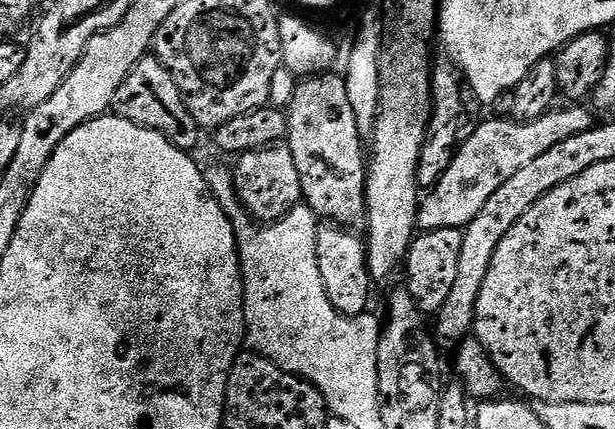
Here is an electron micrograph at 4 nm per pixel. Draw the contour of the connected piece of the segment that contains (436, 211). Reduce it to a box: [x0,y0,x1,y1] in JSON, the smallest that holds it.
[417,104,595,231]

